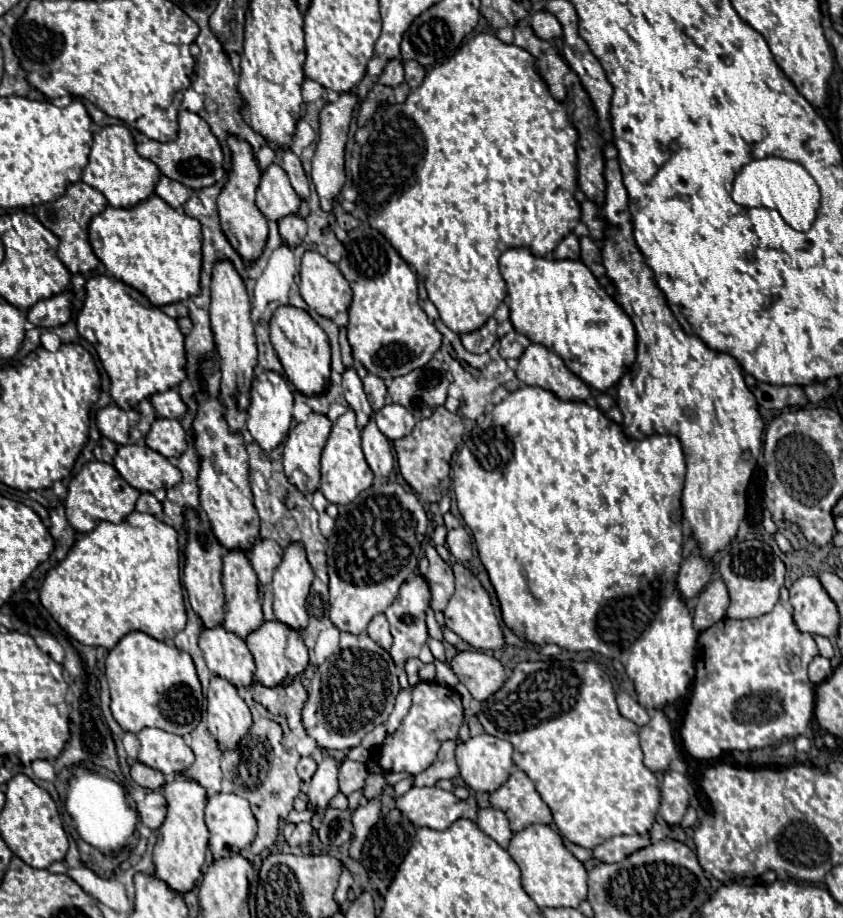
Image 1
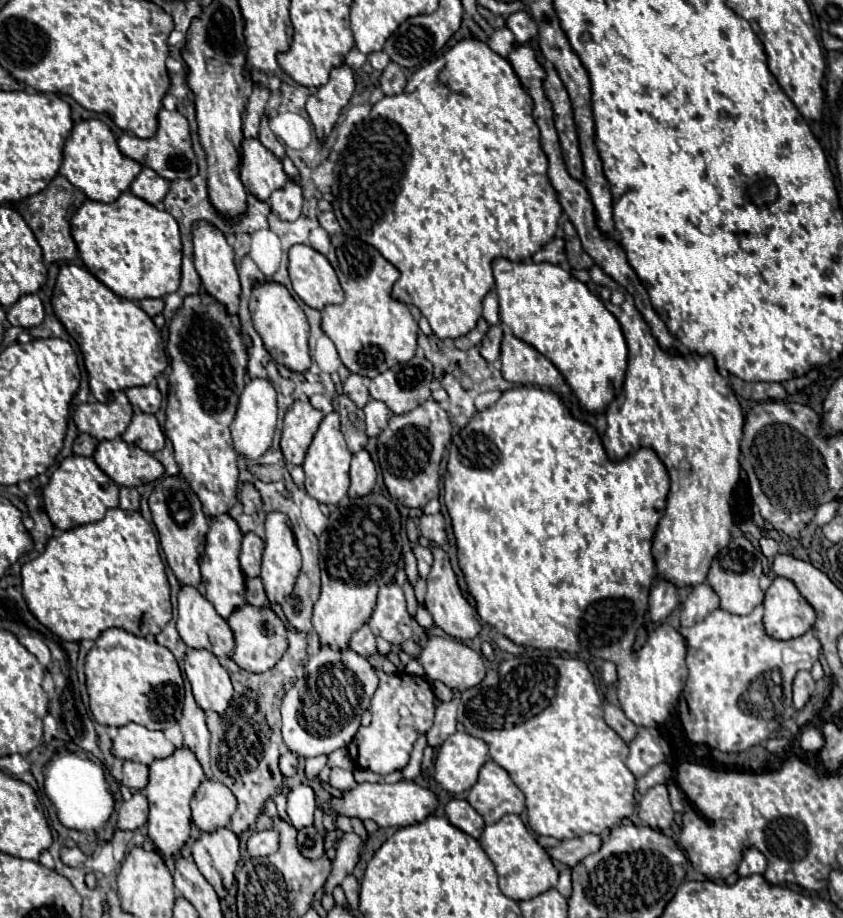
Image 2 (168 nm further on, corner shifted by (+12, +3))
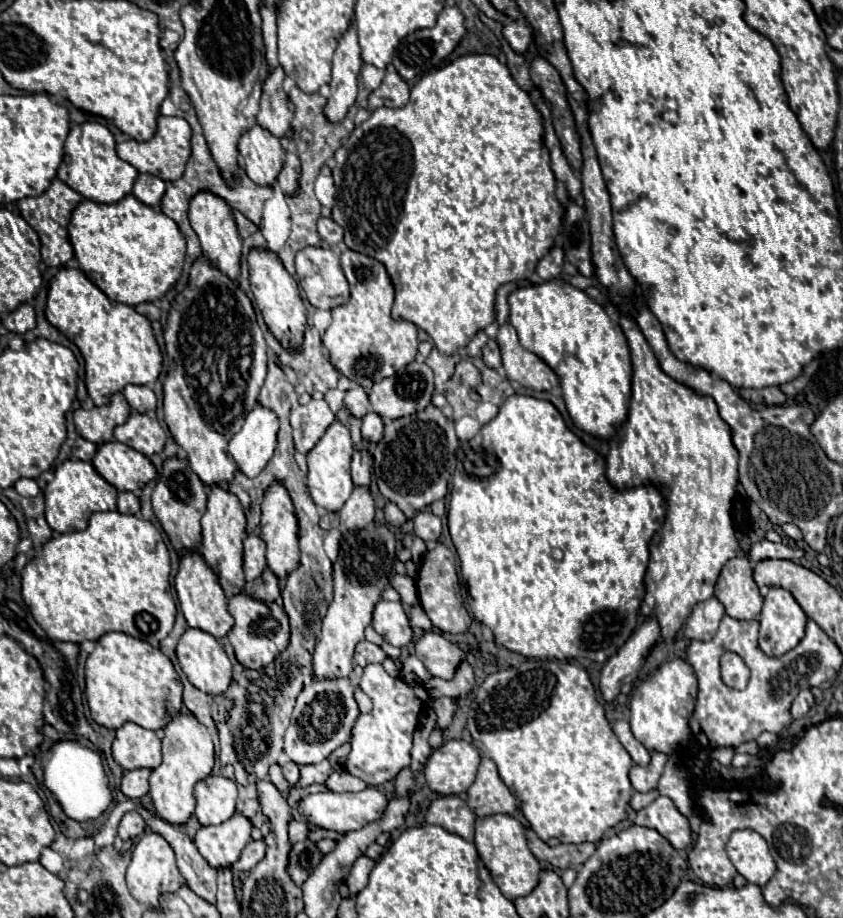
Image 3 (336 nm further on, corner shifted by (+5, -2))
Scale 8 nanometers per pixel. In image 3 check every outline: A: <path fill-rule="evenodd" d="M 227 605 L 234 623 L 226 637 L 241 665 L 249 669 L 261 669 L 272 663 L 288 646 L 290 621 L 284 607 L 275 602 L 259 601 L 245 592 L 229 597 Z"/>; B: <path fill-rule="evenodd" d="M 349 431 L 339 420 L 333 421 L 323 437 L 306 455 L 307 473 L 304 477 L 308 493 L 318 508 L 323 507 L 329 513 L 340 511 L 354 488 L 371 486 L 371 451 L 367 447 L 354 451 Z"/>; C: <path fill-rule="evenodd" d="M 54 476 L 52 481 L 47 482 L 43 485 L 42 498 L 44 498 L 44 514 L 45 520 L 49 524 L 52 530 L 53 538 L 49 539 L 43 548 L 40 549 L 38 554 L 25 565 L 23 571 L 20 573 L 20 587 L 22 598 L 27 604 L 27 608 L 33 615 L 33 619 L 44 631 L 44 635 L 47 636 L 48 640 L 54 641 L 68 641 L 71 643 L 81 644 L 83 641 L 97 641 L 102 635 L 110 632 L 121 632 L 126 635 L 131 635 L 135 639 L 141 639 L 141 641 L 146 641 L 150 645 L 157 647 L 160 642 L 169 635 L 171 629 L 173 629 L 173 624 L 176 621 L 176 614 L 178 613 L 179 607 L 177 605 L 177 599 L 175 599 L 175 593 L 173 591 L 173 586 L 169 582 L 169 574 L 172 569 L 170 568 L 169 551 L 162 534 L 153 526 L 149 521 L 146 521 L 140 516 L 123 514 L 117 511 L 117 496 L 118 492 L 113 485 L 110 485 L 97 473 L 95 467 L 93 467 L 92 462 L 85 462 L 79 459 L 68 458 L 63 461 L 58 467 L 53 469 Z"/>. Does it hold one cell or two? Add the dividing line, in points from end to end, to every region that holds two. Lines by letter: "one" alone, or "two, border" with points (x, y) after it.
A: one
B: two, border (355, 451), (351, 456), (349, 465), (350, 478), (354, 487)
C: two, border (116, 510), (93, 512), (88, 517), (85, 528), (55, 535)

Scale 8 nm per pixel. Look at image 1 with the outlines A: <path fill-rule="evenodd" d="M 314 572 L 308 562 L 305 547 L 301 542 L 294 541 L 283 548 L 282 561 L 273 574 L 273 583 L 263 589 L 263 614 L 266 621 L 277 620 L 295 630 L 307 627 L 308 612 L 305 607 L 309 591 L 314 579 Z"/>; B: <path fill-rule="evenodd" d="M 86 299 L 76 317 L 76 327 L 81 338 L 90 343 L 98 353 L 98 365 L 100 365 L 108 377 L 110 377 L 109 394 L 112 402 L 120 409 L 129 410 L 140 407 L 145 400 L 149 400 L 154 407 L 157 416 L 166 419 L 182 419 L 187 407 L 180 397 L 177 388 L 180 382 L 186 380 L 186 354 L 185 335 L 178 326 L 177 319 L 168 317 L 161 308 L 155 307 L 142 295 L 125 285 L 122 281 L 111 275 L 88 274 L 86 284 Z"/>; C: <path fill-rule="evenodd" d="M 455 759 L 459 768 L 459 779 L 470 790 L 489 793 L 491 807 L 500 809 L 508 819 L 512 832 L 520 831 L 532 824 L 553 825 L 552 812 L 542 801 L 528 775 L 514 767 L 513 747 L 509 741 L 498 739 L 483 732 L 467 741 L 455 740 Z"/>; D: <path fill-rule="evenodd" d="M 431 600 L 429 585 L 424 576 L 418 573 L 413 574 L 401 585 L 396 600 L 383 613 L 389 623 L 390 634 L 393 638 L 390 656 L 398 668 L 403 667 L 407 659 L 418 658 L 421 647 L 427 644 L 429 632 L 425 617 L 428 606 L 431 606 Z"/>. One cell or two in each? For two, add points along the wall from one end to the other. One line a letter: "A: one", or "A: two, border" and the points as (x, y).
A: two, border (270, 587), (272, 610), (275, 619)
B: two, border (176, 389), (173, 387), (156, 392), (147, 398)
C: two, border (513, 766), (506, 780), (489, 793)
D: one

